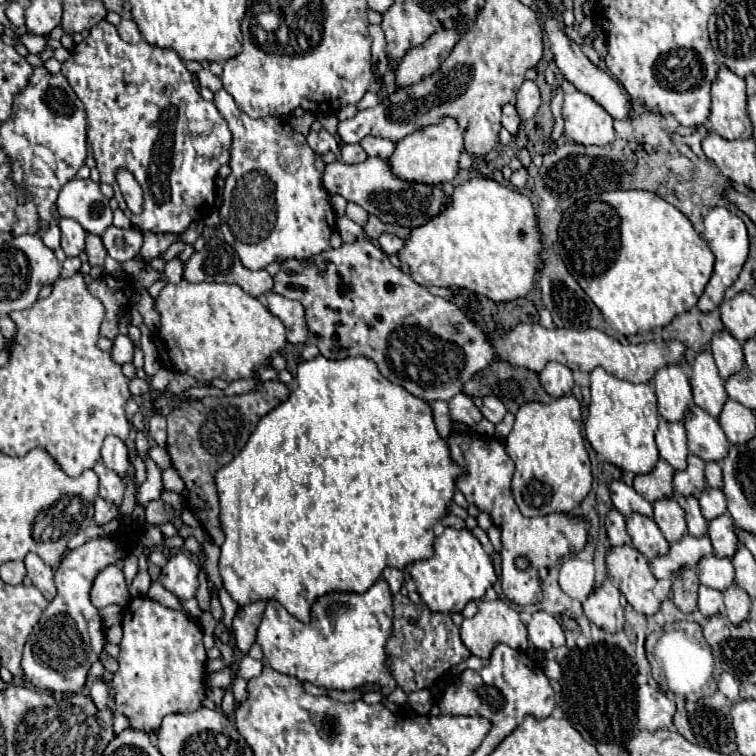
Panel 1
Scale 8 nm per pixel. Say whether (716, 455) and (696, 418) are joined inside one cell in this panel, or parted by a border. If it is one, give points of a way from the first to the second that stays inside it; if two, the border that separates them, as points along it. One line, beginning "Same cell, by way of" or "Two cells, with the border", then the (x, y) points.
Same cell, by way of (702, 434)

